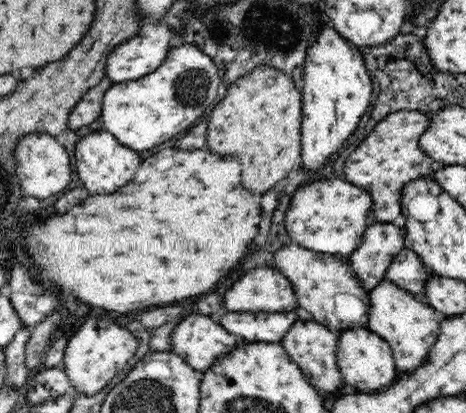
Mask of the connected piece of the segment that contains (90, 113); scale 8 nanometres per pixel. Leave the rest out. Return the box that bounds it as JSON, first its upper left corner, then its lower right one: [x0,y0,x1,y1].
[67,77,112,129]

